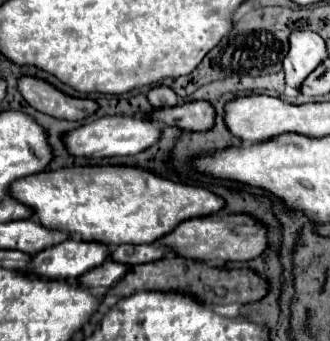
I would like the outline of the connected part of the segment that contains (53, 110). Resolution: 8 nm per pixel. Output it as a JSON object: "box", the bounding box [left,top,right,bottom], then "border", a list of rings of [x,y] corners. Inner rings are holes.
{"box":[17,76,97,120],"border":[[[21,76],[17,82],[21,96],[39,112],[63,120],[83,120],[97,110],[97,104],[87,98],[73,98],[57,90],[47,80],[35,76]]]}

